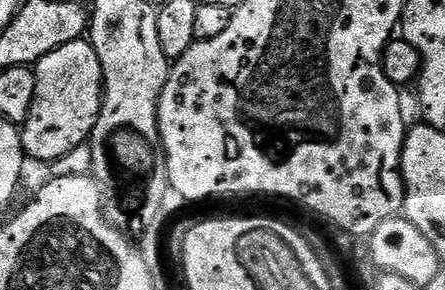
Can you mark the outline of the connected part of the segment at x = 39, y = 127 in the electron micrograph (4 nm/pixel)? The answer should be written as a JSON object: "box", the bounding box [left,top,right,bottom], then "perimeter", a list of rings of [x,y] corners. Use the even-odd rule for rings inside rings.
{"box":[20,38,104,162],"perimeter":[[[81,38],[74,42],[66,42],[66,46],[58,46],[58,50],[50,50],[50,54],[43,56],[34,65],[34,71],[34,100],[30,106],[30,114],[20,128],[20,141],[24,147],[24,155],[29,161],[51,162],[70,154],[70,150],[74,150],[91,137],[100,117],[100,101],[104,99],[102,62],[98,62],[94,46],[87,39]]]}

